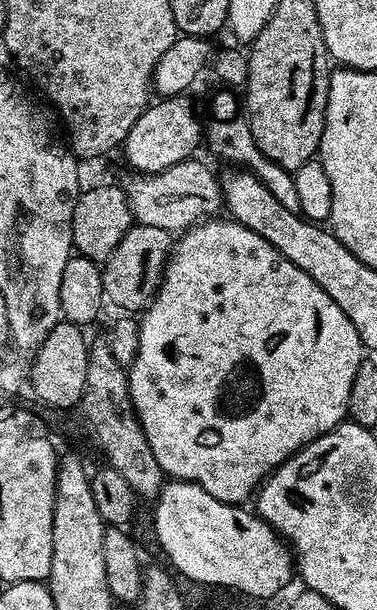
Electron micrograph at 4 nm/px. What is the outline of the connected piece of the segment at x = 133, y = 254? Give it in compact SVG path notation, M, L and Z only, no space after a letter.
M133 224L127 231L127 235L119 239L119 247L115 247L115 251L111 251L111 255L101 265L106 302L110 306L118 305L121 311L144 310L153 294L157 292L174 241L174 234L168 229Z

